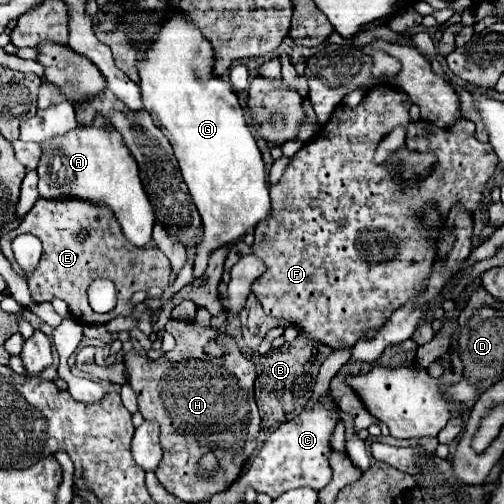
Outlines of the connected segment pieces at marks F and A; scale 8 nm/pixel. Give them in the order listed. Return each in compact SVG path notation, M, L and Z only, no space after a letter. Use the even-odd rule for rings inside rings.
M376 85L354 109L340 105L320 133L292 157L282 179L270 187L270 223L266 219L254 231L254 255L266 265L264 275L252 283L252 293L262 309L270 317L298 325L310 339L330 345L332 349L348 349L368 329L380 327L380 323L424 283L424 275L428 275L436 255L432 247L434 241L428 237L430 231L424 229L422 209L436 207L444 219L454 205L462 205L468 213L474 213L498 165L492 147L474 137L476 127L470 119L458 117L452 127L440 129L424 119L412 121L408 109L410 99L388 85ZM394 127L406 129L406 147L410 151L436 155L434 169L414 183L410 183L400 167L392 169L386 163L374 163L380 137Z
M96 121L90 127L80 125L62 137L42 143L38 177L38 193L42 199L80 199L92 205L104 205L118 219L128 243L140 249L152 243L152 205L144 195L136 161L120 143L120 135L104 131L102 121Z

